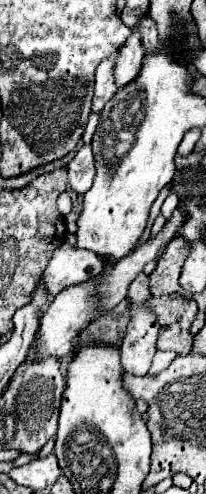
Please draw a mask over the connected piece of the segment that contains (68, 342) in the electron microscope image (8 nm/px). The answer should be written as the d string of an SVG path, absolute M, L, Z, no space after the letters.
M177 210L173 212L171 220L163 226L161 234L155 236L153 240L149 242L143 242L131 256L127 256L125 260L119 260L113 268L109 268L103 276L95 276L91 278L89 282L83 282L83 284L77 284L77 286L69 286L65 288L65 292L59 292L53 302L49 304L49 308L43 312L43 318L41 318L41 330L37 334L37 344L39 344L39 354L51 354L51 356L57 356L57 358L65 358L73 352L73 346L75 346L75 340L79 336L79 330L87 328L95 318L99 318L101 314L105 314L107 310L115 308L125 296L127 296L127 288L129 284L135 280L137 274L143 272L143 266L149 262L149 260L155 260L159 248L163 244L167 244L169 240L175 238L175 230L177 230L177 220L185 220L185 216L181 216Z

